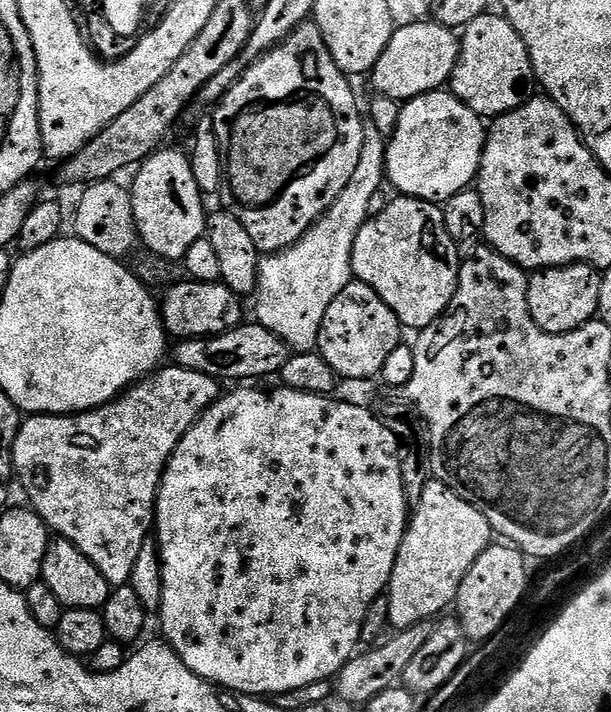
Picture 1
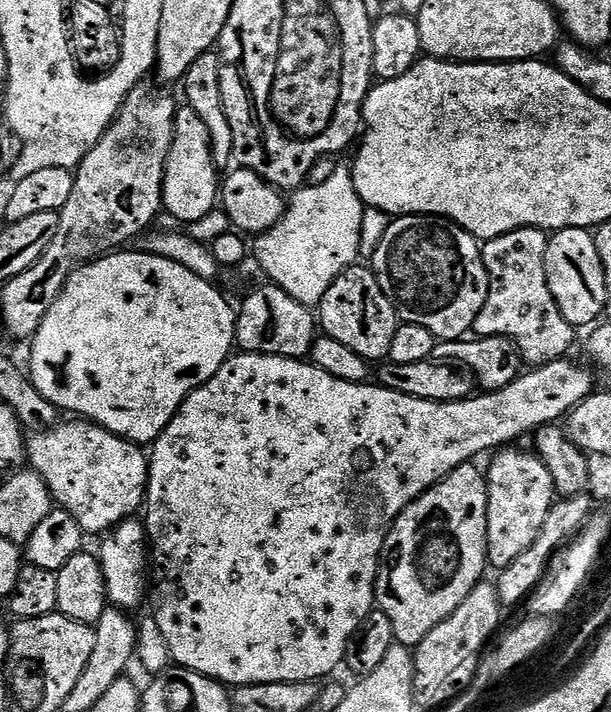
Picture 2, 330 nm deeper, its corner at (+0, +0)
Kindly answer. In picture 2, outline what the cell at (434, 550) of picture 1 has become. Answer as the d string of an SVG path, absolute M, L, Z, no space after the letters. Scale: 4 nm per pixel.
M472 462L463 464L452 471L450 475L441 478L435 486L420 495L413 504L406 506L406 510L402 510L402 514L394 522L391 530L388 531L388 537L384 543L384 554L380 557L380 573L376 576L376 598L374 604L379 611L386 614L386 618L390 618L390 626L394 626L397 644L405 644L408 648L415 649L416 645L422 642L422 638L426 638L426 634L430 634L430 630L434 630L434 626L438 626L438 622L450 618L450 614L454 614L454 610L458 610L458 606L462 606L462 602L466 602L466 598L475 590L477 584L485 579L484 568L487 569L489 567L488 535L486 534L488 481L485 473L481 469L479 472L475 468L476 466Z

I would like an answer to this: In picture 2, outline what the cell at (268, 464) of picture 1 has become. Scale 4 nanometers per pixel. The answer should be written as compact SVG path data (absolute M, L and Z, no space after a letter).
M240 352L229 356L218 374L214 374L214 378L187 396L166 430L162 430L150 448L146 497L148 517L143 517L142 523L148 533L150 549L150 604L152 600L156 607L154 618L158 622L158 630L162 630L166 637L171 663L209 676L225 686L307 680L320 682L323 676L330 675L339 664L341 667L345 663L348 643L353 634L360 623L374 611L380 557L384 554L388 531L402 510L406 510L406 506L413 504L420 495L435 486L441 478L450 475L458 466L475 461L475 456L503 449L519 441L516 439L527 432L535 434L542 428L563 421L594 391L593 369L587 363L584 364L575 364L572 358L555 360L525 371L497 392L484 392L466 400L445 402L410 398L406 394L382 388L376 382L342 382L342 378L326 374L326 370L307 359L291 360L285 356L267 356L257 352Z

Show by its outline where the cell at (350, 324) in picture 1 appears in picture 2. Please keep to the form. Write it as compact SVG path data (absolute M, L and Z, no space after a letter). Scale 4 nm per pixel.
M357 262L347 268L330 290L326 290L318 305L318 324L323 335L334 338L334 342L342 342L342 346L350 346L363 360L380 362L387 357L390 342L394 342L398 317L396 307L386 298L382 286L378 286L378 278L371 267L362 265Z

